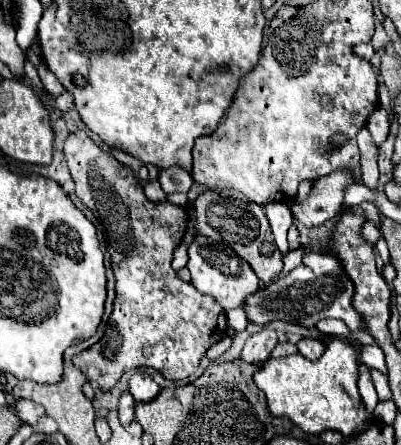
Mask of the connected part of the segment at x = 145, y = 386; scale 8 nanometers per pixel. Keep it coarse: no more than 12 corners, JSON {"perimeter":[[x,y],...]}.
{"perimeter":[[133,374],[129,392],[135,402],[151,402],[159,386],[151,376]]}

